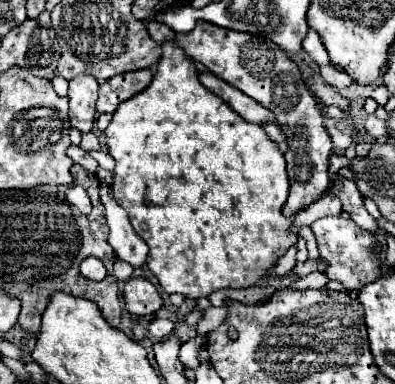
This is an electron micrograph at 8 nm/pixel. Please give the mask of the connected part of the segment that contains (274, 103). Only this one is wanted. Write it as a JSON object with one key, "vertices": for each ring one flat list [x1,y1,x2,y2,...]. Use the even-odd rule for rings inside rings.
{"vertices":[[200,21,190,33,176,33,176,43,184,49,186,57,202,63,210,73,218,75,274,113,276,123,288,141,286,171,290,179,290,195,282,213,290,217,314,203,316,197,322,195,330,185,328,159,332,141,324,129,324,117,318,109,318,103,308,91,298,65,292,59,288,63,288,55,272,41,266,41,266,37,220,29,204,21]]}

